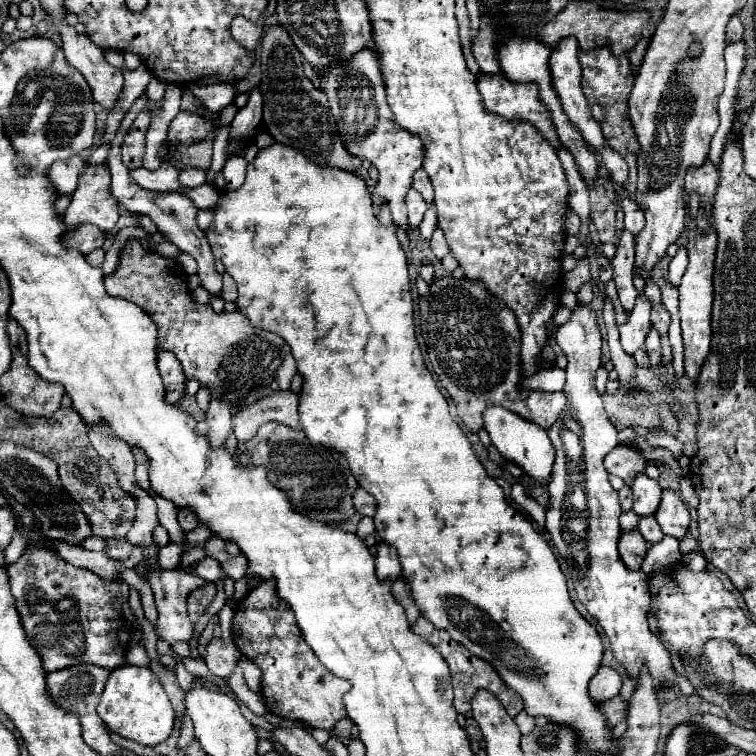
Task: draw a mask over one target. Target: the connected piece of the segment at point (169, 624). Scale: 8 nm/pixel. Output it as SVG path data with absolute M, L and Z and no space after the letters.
M150 567L150 577L152 593L156 597L156 609L158 609L158 619L154 625L154 633L158 639L164 639L166 643L174 641L190 641L192 639L192 623L186 615L186 597L192 589L204 585L206 581L196 577L194 573L184 573L184 571L160 571L156 567Z

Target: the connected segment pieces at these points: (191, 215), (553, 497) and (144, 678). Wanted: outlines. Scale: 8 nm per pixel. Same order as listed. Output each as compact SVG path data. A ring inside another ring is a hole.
M145 94L140 96L132 105L131 109L124 115L124 119L120 125L116 137L111 142L111 151L107 158L107 164L109 165L110 174L111 174L111 183L110 183L110 193L112 197L124 205L130 213L142 213L142 215L148 215L158 231L162 231L180 251L192 255L198 263L198 277L202 281L202 287L208 289L208 293L212 295L220 295L222 291L222 275L216 271L214 267L214 257L212 257L212 251L210 251L210 245L206 241L206 233L196 225L196 213L198 213L198 207L192 203L190 197L186 195L180 195L176 191L166 191L166 193L160 193L160 191L148 191L148 189L142 189L140 185L136 185L132 181L132 177L128 175L128 169L126 165L122 163L121 157L121 146L122 141L124 141L124 136L128 132L130 126L139 115L139 113L144 110L146 106L147 97Z
M578 305L572 313L572 319L560 327L556 327L554 335L556 343L564 351L568 365L566 365L566 385L564 385L564 395L566 395L566 411L562 417L548 429L548 437L556 447L556 461L550 479L546 481L546 491L548 491L548 507L546 507L546 531L550 535L550 541L554 545L554 551L558 553L562 563L568 563L568 575L574 581L574 591L578 595L578 601L586 605L588 613L598 621L598 625L604 629L610 649L616 657L616 661L624 667L626 675L632 677L634 681L640 679L642 667L648 669L648 673L654 679L656 689L662 687L672 687L676 683L676 669L670 661L670 655L660 647L660 641L656 635L650 631L646 615L648 615L648 605L650 605L650 591L648 591L648 577L642 571L632 571L624 567L624 561L618 555L618 537L620 537L620 525L618 517L622 513L620 503L618 503L618 493L612 489L608 481L608 471L604 469L602 461L618 445L618 431L610 423L604 403L594 387L594 375L596 369L602 365L600 361L600 349L602 349L602 337L596 325L596 315L588 305ZM570 425L580 425L580 433L570 431ZM582 493L586 503L576 505L576 495Z
M136 665L116 667L106 681L98 705L98 715L114 733L148 747L162 743L174 729L174 709L170 705L168 693L164 691L158 675L148 667Z

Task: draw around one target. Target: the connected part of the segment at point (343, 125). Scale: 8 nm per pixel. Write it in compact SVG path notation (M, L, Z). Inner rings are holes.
M364 47L352 55L346 65L334 65L326 67L322 75L322 89L328 95L330 113L336 121L336 131L344 143L344 147L360 157L372 161L372 165L380 171L380 181L376 183L376 189L372 193L374 203L380 205L386 201L392 211L392 219L400 227L408 227L406 219L406 203L404 197L408 189L412 187L412 175L422 165L422 141L416 135L408 135L406 129L402 129L392 119L392 111L386 103L384 95L384 81L380 77L380 65L376 51Z

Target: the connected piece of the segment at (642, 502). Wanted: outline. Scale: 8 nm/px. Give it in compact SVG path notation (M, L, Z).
M640 473L634 477L630 489L634 493L634 507L632 509L638 515L652 515L656 511L656 503L660 503L662 487L658 485L658 481Z

